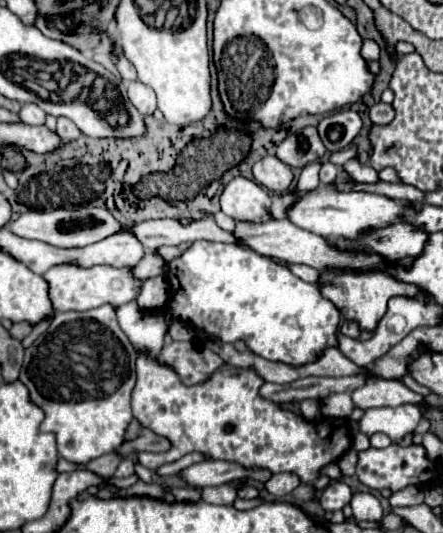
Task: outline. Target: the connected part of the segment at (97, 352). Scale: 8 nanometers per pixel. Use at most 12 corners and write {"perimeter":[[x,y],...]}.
{"perimeter":[[115,309],[57,313],[19,379],[59,455],[125,443],[135,349]]}

